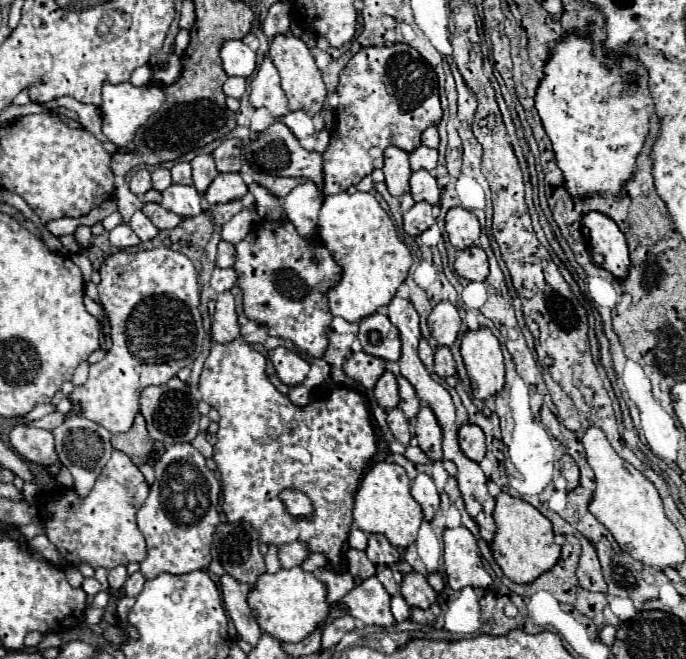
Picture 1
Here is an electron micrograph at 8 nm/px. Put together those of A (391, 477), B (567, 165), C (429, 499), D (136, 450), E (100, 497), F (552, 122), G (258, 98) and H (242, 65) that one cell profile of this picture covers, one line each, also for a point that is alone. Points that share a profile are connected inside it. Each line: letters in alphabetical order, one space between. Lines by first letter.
A
B F
C
D
E
G
H

